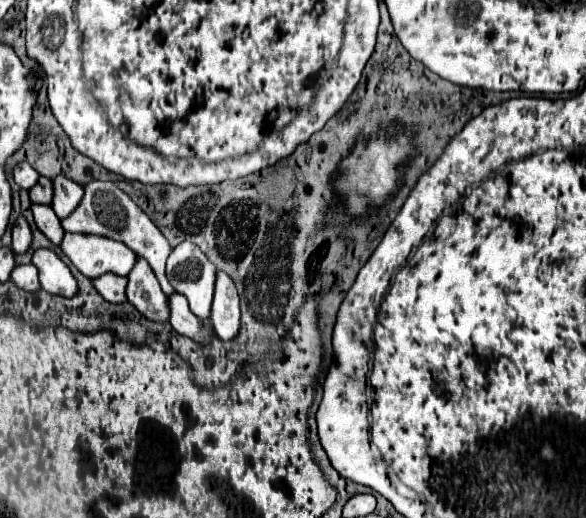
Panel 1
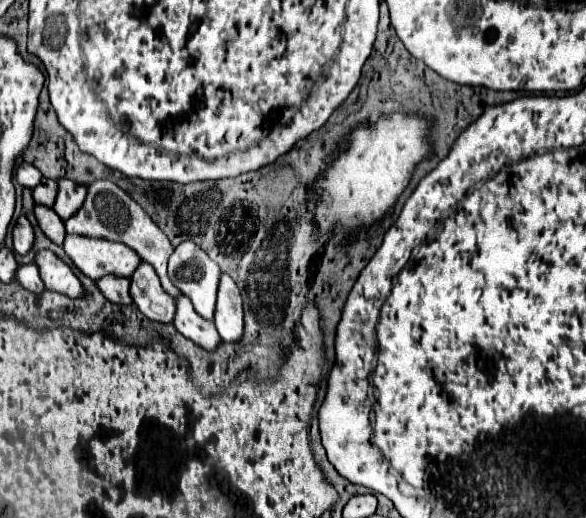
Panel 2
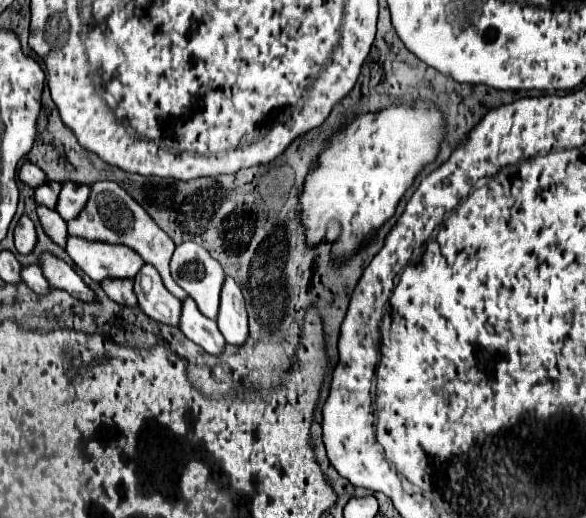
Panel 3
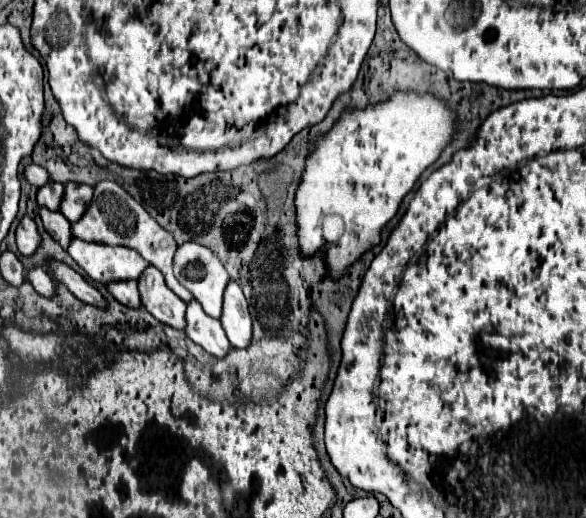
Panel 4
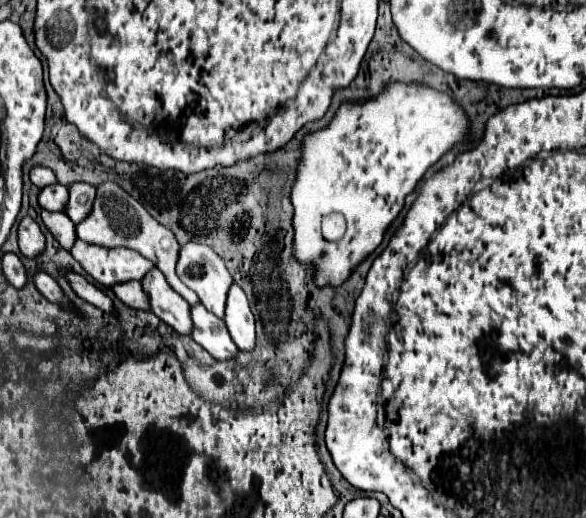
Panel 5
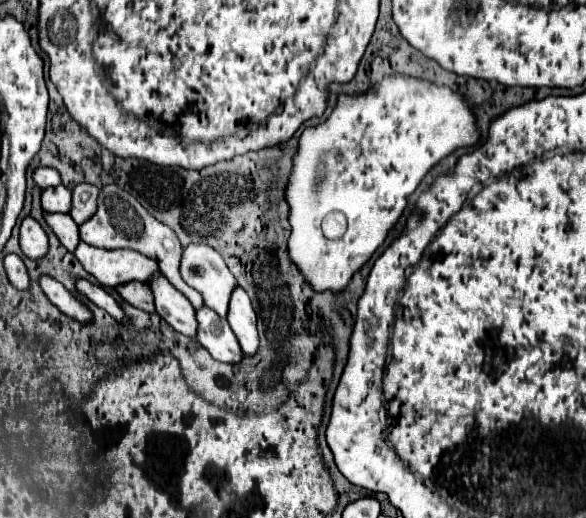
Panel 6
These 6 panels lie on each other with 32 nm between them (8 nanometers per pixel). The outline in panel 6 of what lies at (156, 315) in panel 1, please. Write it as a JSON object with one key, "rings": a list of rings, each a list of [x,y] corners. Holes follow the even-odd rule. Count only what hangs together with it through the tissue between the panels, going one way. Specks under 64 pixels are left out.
{"rings":[[[160,274],[156,280],[146,282],[154,294],[156,314],[166,320],[176,332],[194,338],[196,334],[196,318],[192,304]]]}

